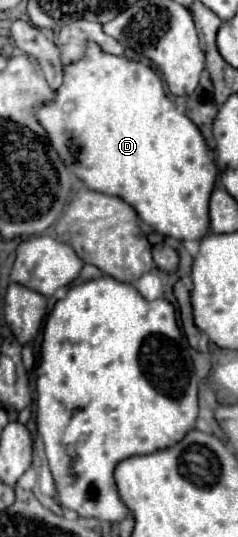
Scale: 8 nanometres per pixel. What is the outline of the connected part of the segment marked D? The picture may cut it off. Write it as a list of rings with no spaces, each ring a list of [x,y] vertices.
[[[87,43],[85,53],[77,63],[63,65],[63,83],[55,91],[53,101],[47,101],[39,107],[37,121],[47,131],[49,143],[57,151],[57,155],[63,159],[65,167],[71,173],[75,173],[89,189],[99,191],[99,193],[107,193],[107,195],[115,195],[115,197],[121,197],[123,201],[131,203],[131,207],[135,207],[141,221],[147,223],[151,229],[155,229],[161,235],[187,241],[187,239],[201,239],[207,233],[207,229],[209,229],[209,195],[211,195],[213,185],[215,185],[217,167],[215,167],[213,159],[209,157],[209,151],[207,151],[207,145],[205,145],[205,139],[203,139],[201,131],[195,127],[195,123],[185,113],[177,111],[177,107],[171,103],[171,99],[167,97],[167,93],[163,89],[163,83],[161,83],[161,79],[159,79],[159,75],[155,73],[153,67],[149,67],[145,63],[139,63],[139,61],[133,61],[129,57],[117,57],[117,55],[105,53],[97,43]]]

